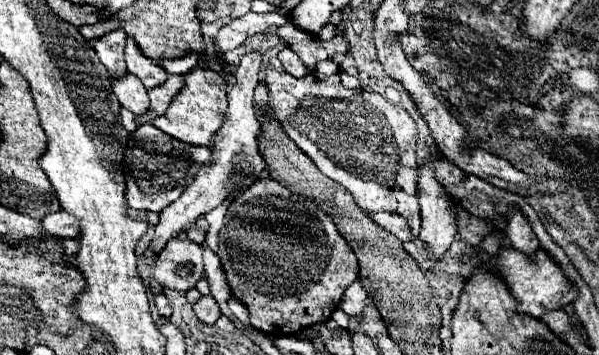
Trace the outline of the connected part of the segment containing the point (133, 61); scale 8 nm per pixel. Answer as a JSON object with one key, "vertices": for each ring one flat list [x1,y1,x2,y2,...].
{"vertices":[[127,39,127,47,125,47,125,63,127,63,127,73,135,75,141,79,141,83,145,85,145,89,153,89,159,87,167,81,167,73,163,73,163,69,159,69,155,65,153,59,147,59,139,47,135,45,133,39]]}

